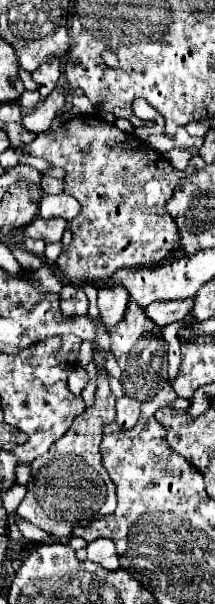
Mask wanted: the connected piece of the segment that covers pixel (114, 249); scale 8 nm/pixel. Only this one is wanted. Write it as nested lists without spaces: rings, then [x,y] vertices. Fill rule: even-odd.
[[[75,115],[51,133],[39,135],[33,143],[23,147],[31,155],[49,161],[53,167],[63,167],[67,171],[65,193],[73,195],[81,203],[81,213],[71,221],[73,241],[57,259],[57,267],[65,273],[67,281],[107,281],[121,267],[145,267],[161,263],[179,247],[179,233],[165,205],[171,199],[179,179],[195,173],[193,167],[187,171],[173,169],[167,157],[153,151],[133,133],[119,131],[113,123],[103,121],[99,115]]]

